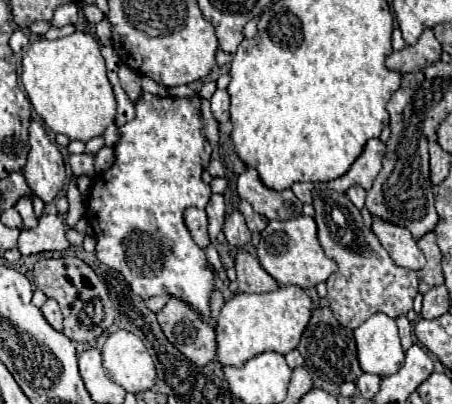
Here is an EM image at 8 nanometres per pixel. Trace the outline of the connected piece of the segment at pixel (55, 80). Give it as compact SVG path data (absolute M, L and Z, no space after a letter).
M77 31L55 41L35 41L23 53L21 81L37 115L53 133L63 133L77 141L89 141L91 137L103 135L105 127L115 119L117 103L107 79L105 59L91 33Z

